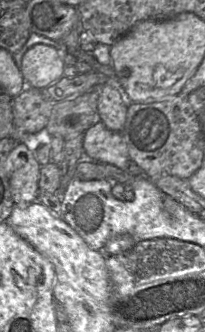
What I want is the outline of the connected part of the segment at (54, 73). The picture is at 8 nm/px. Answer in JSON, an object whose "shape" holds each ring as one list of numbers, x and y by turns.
{"shape":[[36,44,25,53,21,72,27,86,44,89,64,76,64,68,65,62,57,49]]}

